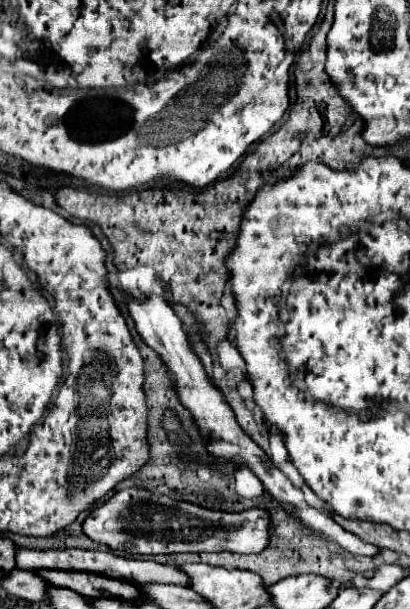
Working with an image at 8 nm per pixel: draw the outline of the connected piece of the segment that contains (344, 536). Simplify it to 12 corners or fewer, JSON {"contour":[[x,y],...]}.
{"contour":[[162,296],[128,302],[214,458],[242,462],[298,520],[354,556],[380,548],[306,504],[234,418]]}

